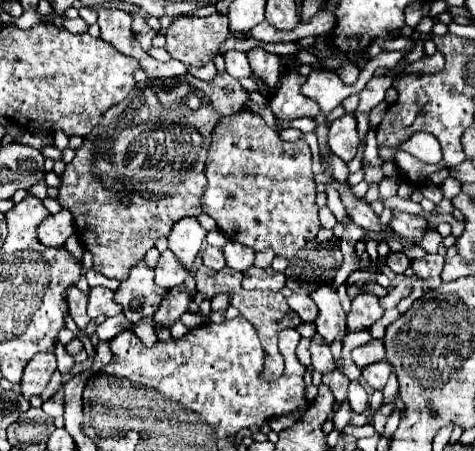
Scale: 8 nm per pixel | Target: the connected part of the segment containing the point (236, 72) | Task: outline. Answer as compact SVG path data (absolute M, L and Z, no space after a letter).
M227 51L225 55L225 63L227 63L227 73L235 79L245 79L245 77L253 77L247 55L239 53L239 51Z

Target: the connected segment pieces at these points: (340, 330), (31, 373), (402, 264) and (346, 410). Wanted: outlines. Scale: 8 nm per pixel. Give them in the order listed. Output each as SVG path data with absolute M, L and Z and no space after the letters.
M331 283L321 285L317 291L311 293L313 301L319 307L317 317L317 331L325 339L325 343L343 341L347 335L347 315L339 303L337 291L331 287Z
M53 353L35 355L35 359L31 359L31 363L27 363L23 379L21 379L23 397L29 399L31 395L41 395L55 371L57 371L57 359Z
M389 253L389 255L387 255L387 265L391 267L391 271L403 273L409 263L407 263L407 259L405 259L403 255L399 255L399 253Z
M345 401L341 407L339 407L339 411L333 415L333 425L335 425L335 429L337 431L343 431L347 425L349 425L349 413L351 413L351 407L349 407L349 403Z

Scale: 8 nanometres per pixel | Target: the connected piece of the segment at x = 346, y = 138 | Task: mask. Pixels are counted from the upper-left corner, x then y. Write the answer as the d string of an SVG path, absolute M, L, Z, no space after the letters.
M353 113L343 115L341 119L335 119L329 129L329 147L331 151L341 157L345 163L349 163L359 145L359 133L357 133L357 119Z

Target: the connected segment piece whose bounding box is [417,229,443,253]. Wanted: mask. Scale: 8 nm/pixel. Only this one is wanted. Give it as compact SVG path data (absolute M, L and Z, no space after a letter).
M431 229L431 231L425 235L423 243L417 243L417 245L423 247L427 253L437 253L437 249L439 249L441 243L443 243L443 237L441 237L435 229Z

